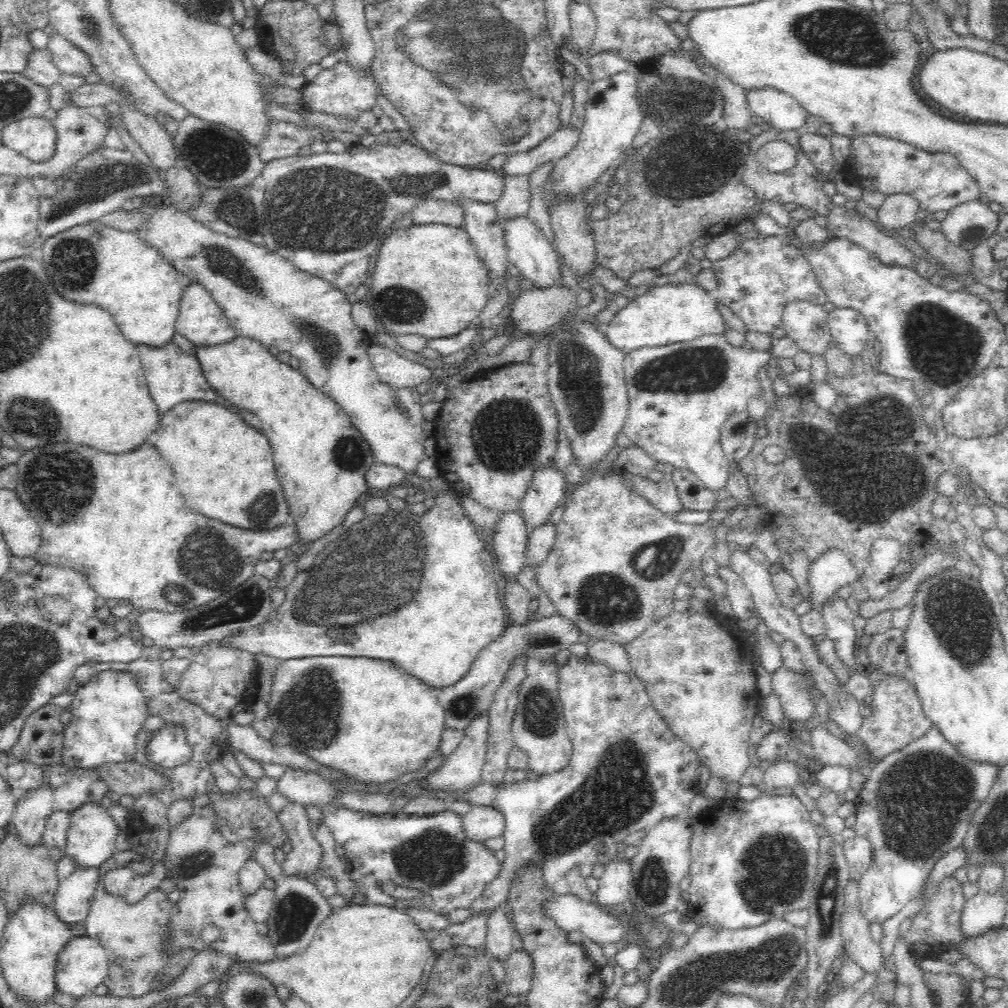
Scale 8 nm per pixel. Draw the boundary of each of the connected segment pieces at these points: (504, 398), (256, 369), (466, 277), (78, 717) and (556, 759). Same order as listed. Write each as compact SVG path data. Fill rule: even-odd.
M546 334L536 336L536 346L526 364L478 370L449 389L439 416L434 420L434 456L437 468L450 488L467 495L490 510L500 513L509 507L520 507L532 470L554 456L557 450L558 420L547 385L549 340Z
M237 337L224 345L200 346L195 350L208 383L232 405L252 412L262 420L262 430L274 448L274 464L278 480L286 494L296 542L298 541L300 546L310 542L314 544L316 540L328 536L336 526L346 520L354 506L362 504L368 498L368 492L372 489L367 481L367 472L378 462L364 435L354 426L344 409L310 383L294 362L279 362L276 352L261 346L256 340Z
M413 224L393 230L383 240L367 285L374 314L389 334L418 334L427 340L447 338L471 328L472 320L482 316L491 298L491 274L463 226Z
M95 670L62 710L72 717L64 729L62 765L88 767L100 762L134 761L136 734L148 711L146 697L128 670Z
M544 661L535 675L528 675L520 687L519 702L511 726L512 742L528 755L528 768L540 776L562 773L571 764L573 742L564 726L564 713L556 686L556 664Z

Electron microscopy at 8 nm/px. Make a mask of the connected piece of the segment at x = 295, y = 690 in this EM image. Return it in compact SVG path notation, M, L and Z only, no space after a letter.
M308 657L290 658L279 661L272 674L272 685L270 698L268 698L268 720L274 725L278 734L278 744L290 745L292 749L310 757L312 761L332 772L340 773L341 779L348 782L361 784L385 784L387 787L394 785L394 781L402 778L408 772L418 772L426 766L426 762L440 750L445 723L445 710L432 694L430 686L416 680L416 678L405 673L401 668L391 662L382 660L370 660L370 658L348 658L348 657Z

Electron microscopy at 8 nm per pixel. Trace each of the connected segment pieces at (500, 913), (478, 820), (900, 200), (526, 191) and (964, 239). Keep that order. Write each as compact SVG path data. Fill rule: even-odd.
M504 902L485 918L485 945L494 958L498 958L501 962L513 951L511 942L515 932L512 921L506 916L507 913L508 906Z
M472 805L464 814L464 829L470 838L485 841L503 836L506 830L504 813L495 807Z
M904 193L887 196L877 210L876 222L882 230L896 230L902 233L902 228L908 230L916 222L919 211L916 201Z
M530 173L506 176L506 190L493 202L503 222L513 223L516 219L526 217L530 210Z
M977 198L952 206L941 221L939 231L948 242L962 250L972 252L992 236L998 222L999 214Z

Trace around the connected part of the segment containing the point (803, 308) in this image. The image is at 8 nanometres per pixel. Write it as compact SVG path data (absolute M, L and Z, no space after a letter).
M792 299L785 303L781 327L790 341L813 355L824 354L831 342L828 313L822 305L810 299Z

